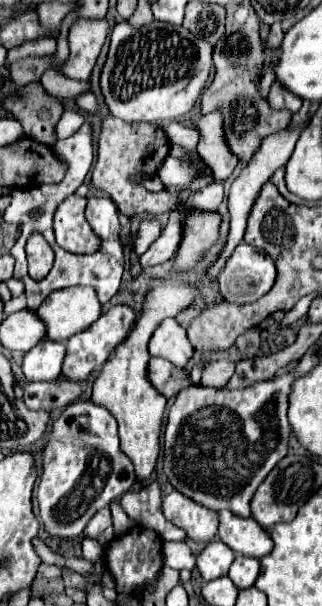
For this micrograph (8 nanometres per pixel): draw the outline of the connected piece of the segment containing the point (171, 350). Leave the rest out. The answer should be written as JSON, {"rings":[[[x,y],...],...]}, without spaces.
{"rings":[[[165,318],[149,340],[149,354],[171,360],[175,366],[185,368],[193,356],[187,330],[177,324],[175,318]]]}

